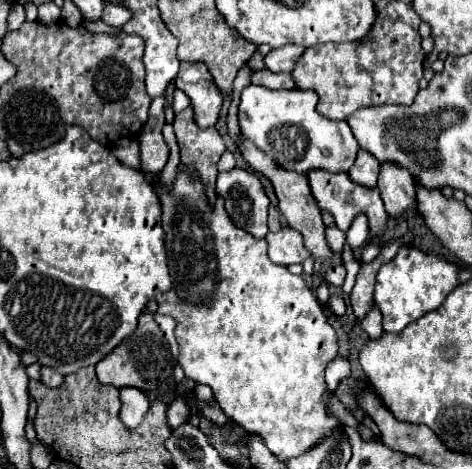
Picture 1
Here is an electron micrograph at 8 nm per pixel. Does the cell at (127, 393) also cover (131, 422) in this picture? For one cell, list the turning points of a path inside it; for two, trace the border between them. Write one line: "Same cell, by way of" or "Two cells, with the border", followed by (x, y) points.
Same cell, by way of (136, 408)

